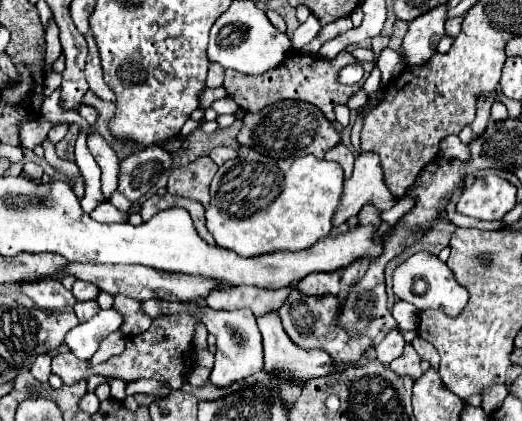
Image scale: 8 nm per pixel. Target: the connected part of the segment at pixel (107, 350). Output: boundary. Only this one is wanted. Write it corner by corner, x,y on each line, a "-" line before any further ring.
111,332
103,338
99,350
95,352
95,360
107,360
109,356
115,356
117,352
123,352
123,332

